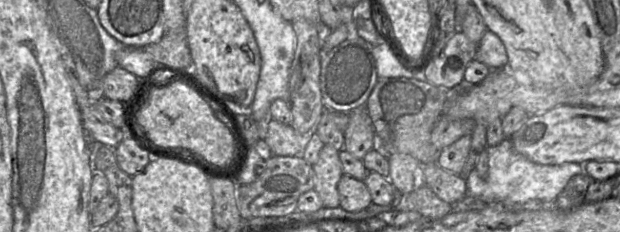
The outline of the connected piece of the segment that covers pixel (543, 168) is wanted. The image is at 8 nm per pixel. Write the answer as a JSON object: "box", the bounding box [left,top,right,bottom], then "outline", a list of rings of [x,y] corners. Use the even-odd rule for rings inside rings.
{"box":[466,139,584,203],"outline":[[[504,139],[496,146],[487,146],[488,171],[486,178],[480,178],[475,169],[466,177],[467,195],[479,198],[486,203],[517,202],[541,200],[553,203],[574,176],[584,173],[584,164],[563,163],[560,165],[543,165],[530,161],[518,153],[510,139]]]}

